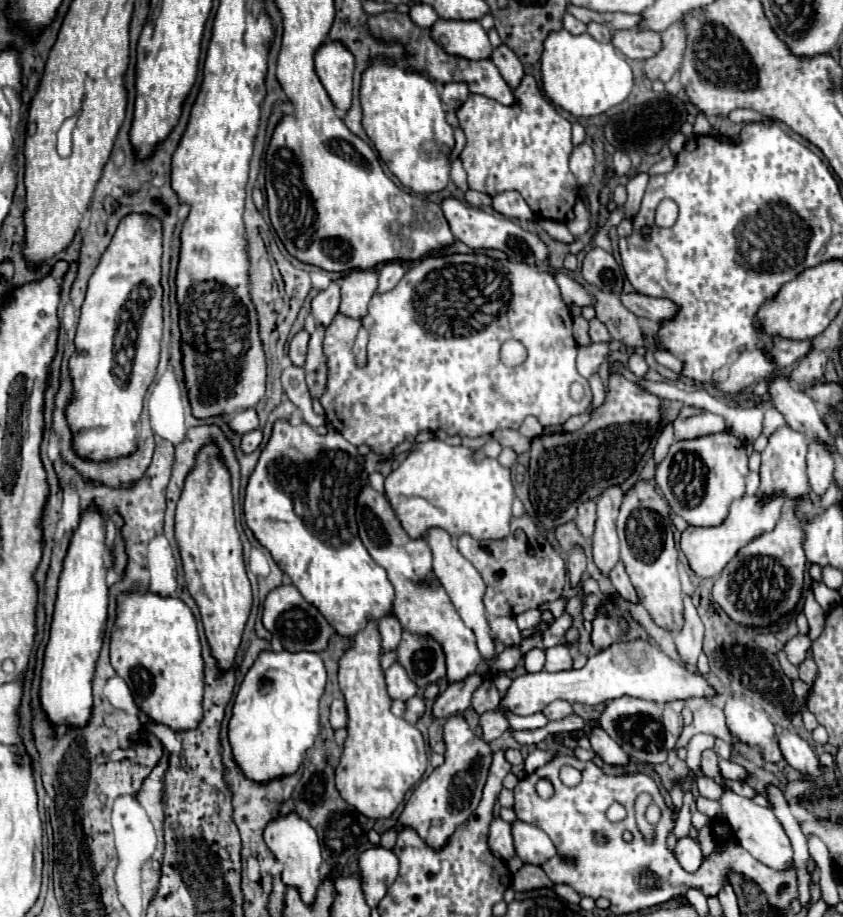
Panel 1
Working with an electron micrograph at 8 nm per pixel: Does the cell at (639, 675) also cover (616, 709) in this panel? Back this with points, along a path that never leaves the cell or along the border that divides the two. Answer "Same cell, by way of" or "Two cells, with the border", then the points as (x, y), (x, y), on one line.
Two cells, with the border (605, 704), (608, 701), (612, 701), (612, 699), (619, 699), (620, 697), (625, 696), (645, 699), (646, 701), (655, 701), (658, 703), (685, 700)

